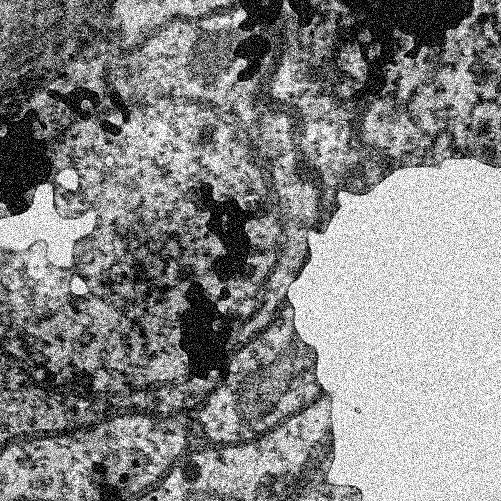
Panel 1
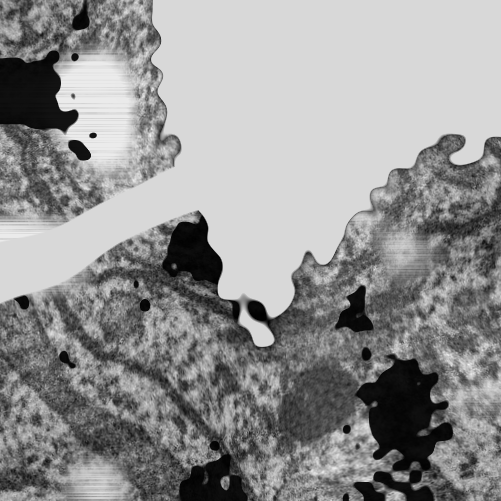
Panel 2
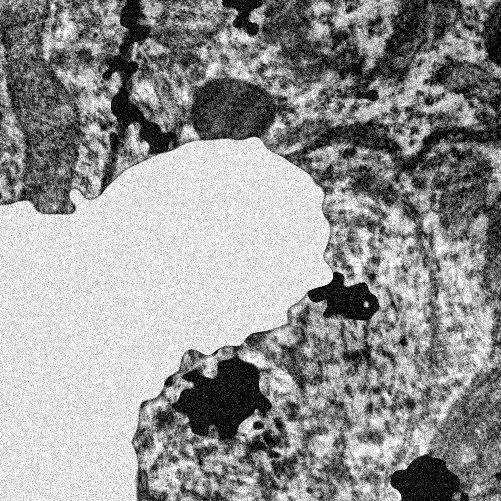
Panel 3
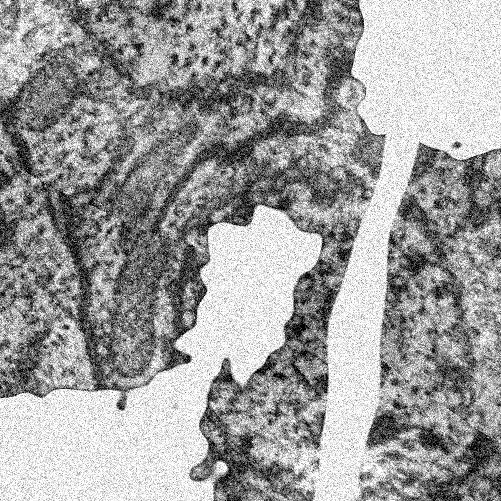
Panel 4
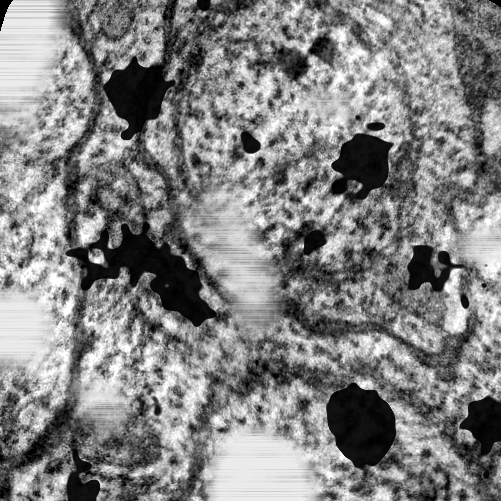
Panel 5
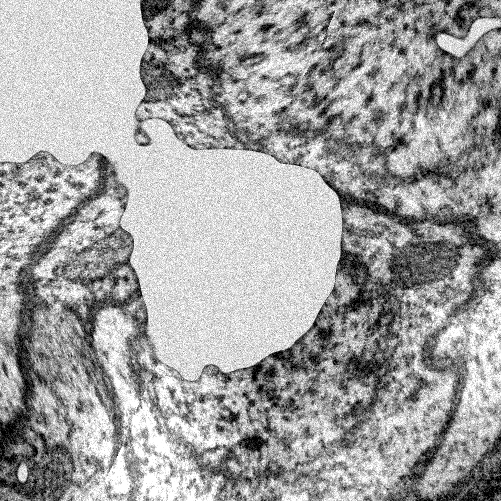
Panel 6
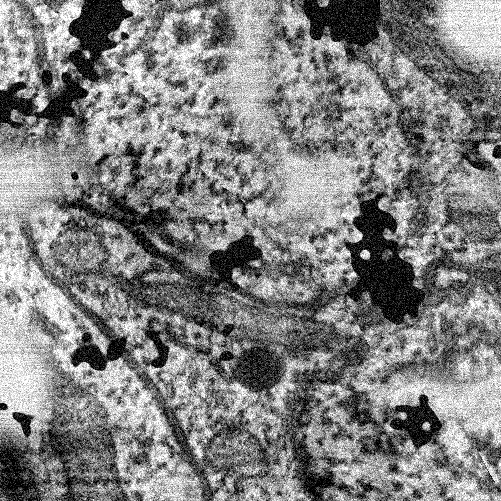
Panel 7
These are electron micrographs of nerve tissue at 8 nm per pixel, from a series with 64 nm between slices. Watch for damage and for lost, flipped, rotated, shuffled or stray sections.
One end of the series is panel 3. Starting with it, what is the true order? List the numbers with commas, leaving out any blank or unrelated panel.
3, 2, 7, 1, 4, 5, 6

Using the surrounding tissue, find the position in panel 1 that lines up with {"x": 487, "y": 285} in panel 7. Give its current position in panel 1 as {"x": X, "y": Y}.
{"x": 303, "y": 45}

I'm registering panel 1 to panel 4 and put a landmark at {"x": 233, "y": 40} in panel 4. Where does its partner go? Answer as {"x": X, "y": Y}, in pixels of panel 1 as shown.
{"x": 381, "y": 103}

